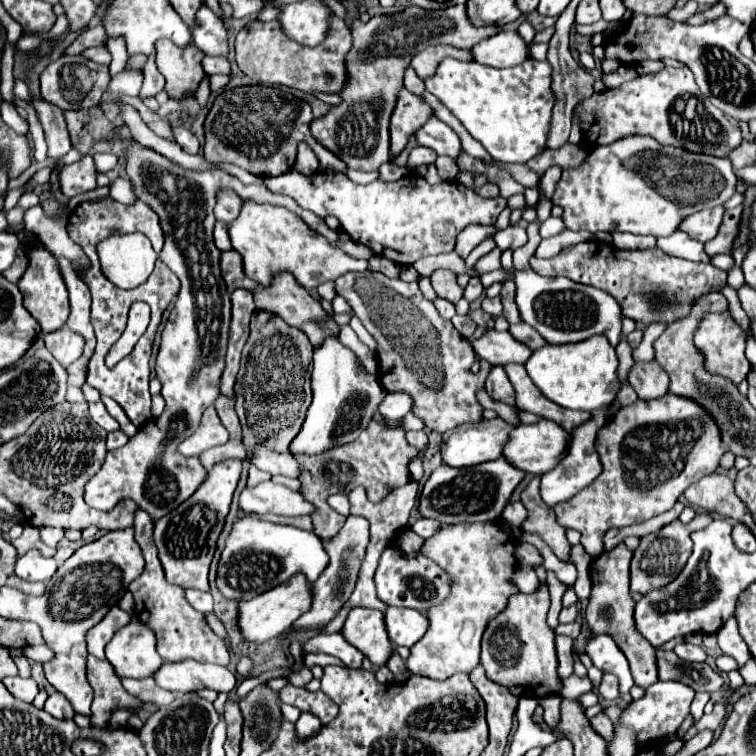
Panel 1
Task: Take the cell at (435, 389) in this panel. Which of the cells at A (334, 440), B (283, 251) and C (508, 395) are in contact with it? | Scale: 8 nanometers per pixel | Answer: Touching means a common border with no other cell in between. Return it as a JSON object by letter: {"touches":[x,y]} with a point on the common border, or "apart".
{"A":{"touches":[380,383]},"B":{"touches":[348,271]},"C":{"touches":[487,376]}}

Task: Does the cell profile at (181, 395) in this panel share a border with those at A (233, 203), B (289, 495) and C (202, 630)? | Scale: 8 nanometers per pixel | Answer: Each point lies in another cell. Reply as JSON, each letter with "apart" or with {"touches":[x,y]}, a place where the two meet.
{"A":{"touches":[215,198]},"B":"apart","C":{"touches":[146,512]}}

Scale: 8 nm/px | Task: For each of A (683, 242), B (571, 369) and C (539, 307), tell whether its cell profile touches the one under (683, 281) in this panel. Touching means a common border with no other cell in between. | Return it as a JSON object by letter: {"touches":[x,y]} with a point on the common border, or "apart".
{"A":{"touches":[681,257]},"B":"apart","C":{"touches":[581,283]}}

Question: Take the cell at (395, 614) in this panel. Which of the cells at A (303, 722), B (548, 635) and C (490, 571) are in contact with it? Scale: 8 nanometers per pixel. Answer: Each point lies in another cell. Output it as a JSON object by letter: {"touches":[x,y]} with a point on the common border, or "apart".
{"A":"apart","B":"apart","C":{"touches":[425,632]}}

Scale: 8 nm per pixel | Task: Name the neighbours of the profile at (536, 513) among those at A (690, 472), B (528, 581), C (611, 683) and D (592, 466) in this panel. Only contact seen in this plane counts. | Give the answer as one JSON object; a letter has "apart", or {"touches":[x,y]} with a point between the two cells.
{"A":{"touches":[557,520]},"B":"apart","C":"apart","D":{"touches":[541,496]}}

